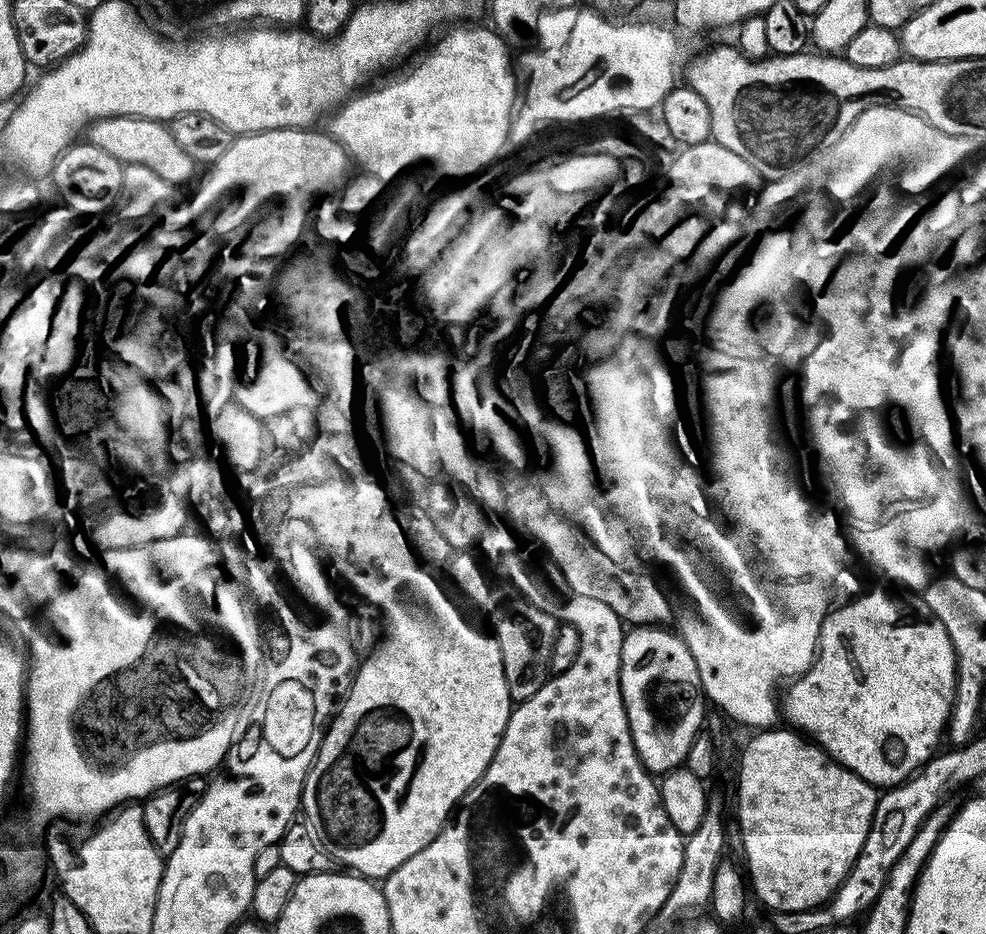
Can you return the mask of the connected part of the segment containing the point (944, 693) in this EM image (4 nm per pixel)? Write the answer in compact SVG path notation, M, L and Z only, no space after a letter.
M874 590L865 591L849 600L847 604L841 604L824 619L820 627L820 640L816 644L816 659L804 675L796 677L787 685L788 693L784 696L784 716L793 729L799 730L805 737L815 741L840 767L847 768L859 780L865 780L877 789L887 790L907 780L925 762L932 759L937 751L936 743L939 742L940 736L942 740L945 735L956 695L956 654L946 627L932 616L930 609L923 602L911 604L908 600L899 600L896 596L872 591Z

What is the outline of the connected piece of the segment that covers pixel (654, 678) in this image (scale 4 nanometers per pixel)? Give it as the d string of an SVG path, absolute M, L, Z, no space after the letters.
M636 626L625 631L620 663L620 689L626 706L626 718L634 750L649 774L667 774L681 767L688 759L688 751L696 736L701 735L704 724L706 697L700 687L698 666L690 654L683 635L667 632L664 626Z

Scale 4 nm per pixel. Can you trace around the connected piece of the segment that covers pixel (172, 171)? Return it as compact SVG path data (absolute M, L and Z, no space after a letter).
M111 116L93 123L91 132L91 143L125 165L154 170L154 174L177 186L183 186L192 176L194 161L182 150L173 136L173 129L167 123L147 120L144 116Z

